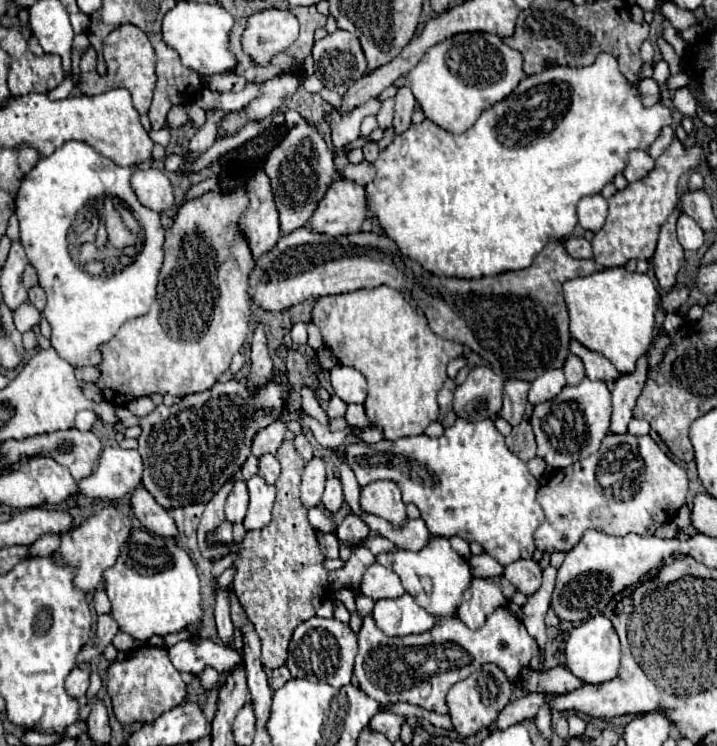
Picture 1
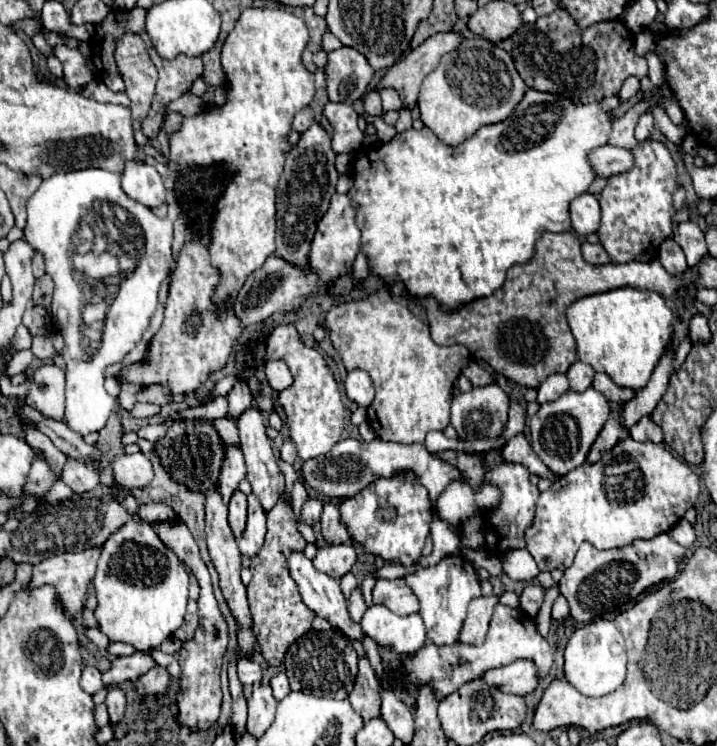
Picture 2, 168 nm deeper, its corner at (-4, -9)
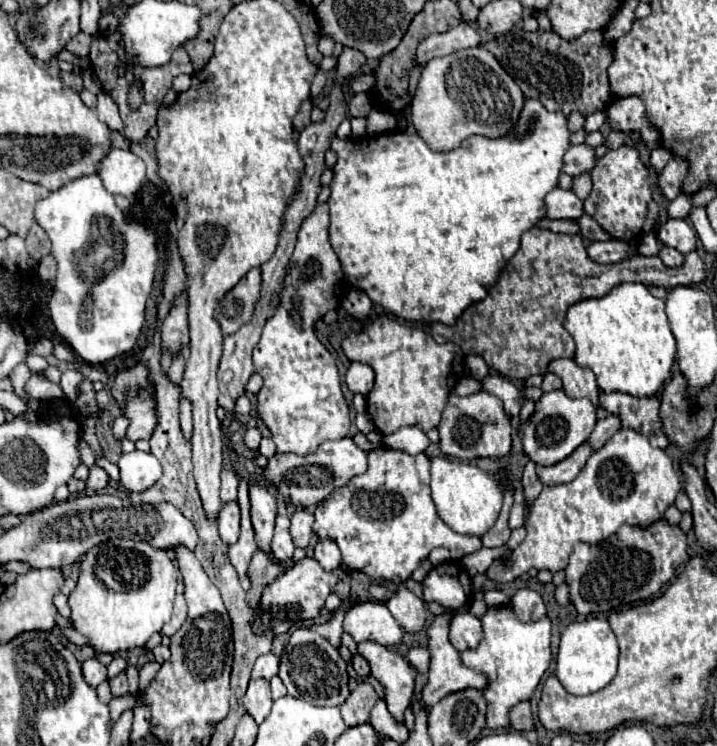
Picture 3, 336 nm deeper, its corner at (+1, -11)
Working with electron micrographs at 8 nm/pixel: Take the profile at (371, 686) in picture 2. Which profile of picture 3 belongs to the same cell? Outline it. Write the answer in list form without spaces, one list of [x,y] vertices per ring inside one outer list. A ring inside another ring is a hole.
[[[361,681],[357,685],[357,689],[349,695],[349,699],[341,705],[341,717],[343,717],[345,725],[355,727],[355,725],[367,723],[369,713],[377,699],[379,699],[379,695],[375,693],[375,689],[367,681]]]

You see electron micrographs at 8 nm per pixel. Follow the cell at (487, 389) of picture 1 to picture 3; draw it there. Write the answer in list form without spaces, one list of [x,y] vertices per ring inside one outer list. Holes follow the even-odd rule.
[[[487,391],[473,393],[467,397],[449,395],[437,431],[439,431],[439,449],[451,457],[499,459],[511,453],[511,419],[503,411],[503,403],[499,403],[499,399]]]

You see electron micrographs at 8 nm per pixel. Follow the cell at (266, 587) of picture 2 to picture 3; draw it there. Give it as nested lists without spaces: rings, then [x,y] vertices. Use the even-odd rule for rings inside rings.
[[[257,551],[257,555],[253,557],[251,561],[251,567],[249,567],[249,579],[251,579],[251,589],[247,593],[247,599],[251,603],[251,607],[255,609],[257,603],[259,603],[259,595],[263,591],[263,587],[267,583],[271,583],[275,577],[279,577],[283,571],[271,561],[271,557],[263,555],[263,551]]]

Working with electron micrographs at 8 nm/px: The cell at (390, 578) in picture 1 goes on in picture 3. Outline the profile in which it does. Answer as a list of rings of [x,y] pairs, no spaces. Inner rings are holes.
[[[401,587],[391,601],[387,601],[387,607],[395,621],[407,631],[407,633],[417,633],[425,629],[427,625],[427,611],[425,603],[407,587]]]

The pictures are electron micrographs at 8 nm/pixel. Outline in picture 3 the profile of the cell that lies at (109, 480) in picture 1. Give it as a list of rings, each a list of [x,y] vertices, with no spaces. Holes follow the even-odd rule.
[[[123,453],[119,463],[119,483],[127,491],[147,491],[163,475],[163,467],[153,453]]]

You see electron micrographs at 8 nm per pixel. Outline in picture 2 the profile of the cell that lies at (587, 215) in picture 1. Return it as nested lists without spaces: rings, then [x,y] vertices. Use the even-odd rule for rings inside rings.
[[[584,193],[576,201],[572,201],[570,219],[572,219],[572,229],[580,237],[596,233],[600,229],[600,205],[596,197],[590,193]]]

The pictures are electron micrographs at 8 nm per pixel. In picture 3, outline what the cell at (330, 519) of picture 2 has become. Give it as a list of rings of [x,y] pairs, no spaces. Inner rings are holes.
[[[331,539],[319,541],[315,545],[315,555],[313,557],[319,561],[319,565],[325,571],[335,571],[335,569],[341,567],[341,551],[339,551],[339,547]]]

